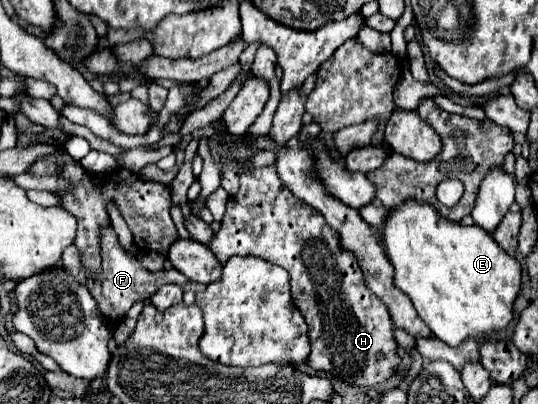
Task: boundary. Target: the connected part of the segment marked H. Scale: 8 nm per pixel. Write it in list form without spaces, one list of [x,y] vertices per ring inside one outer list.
[[[274,166],[248,168],[240,176],[240,190],[228,198],[222,226],[214,234],[214,240],[210,240],[208,248],[214,252],[220,264],[226,264],[230,256],[242,254],[242,256],[258,256],[286,268],[290,276],[290,296],[294,298],[294,306],[302,312],[308,324],[310,356],[306,362],[310,368],[322,370],[354,386],[374,386],[378,382],[384,382],[398,368],[400,352],[392,334],[394,324],[390,320],[386,304],[382,304],[382,300],[378,300],[378,296],[374,296],[366,288],[358,260],[352,252],[340,246],[338,232],[326,224],[326,220],[318,210],[298,200],[282,184]]]

